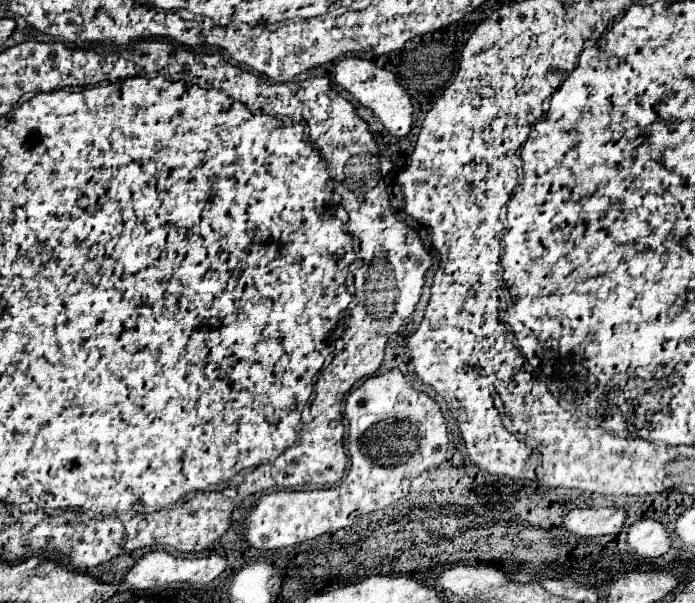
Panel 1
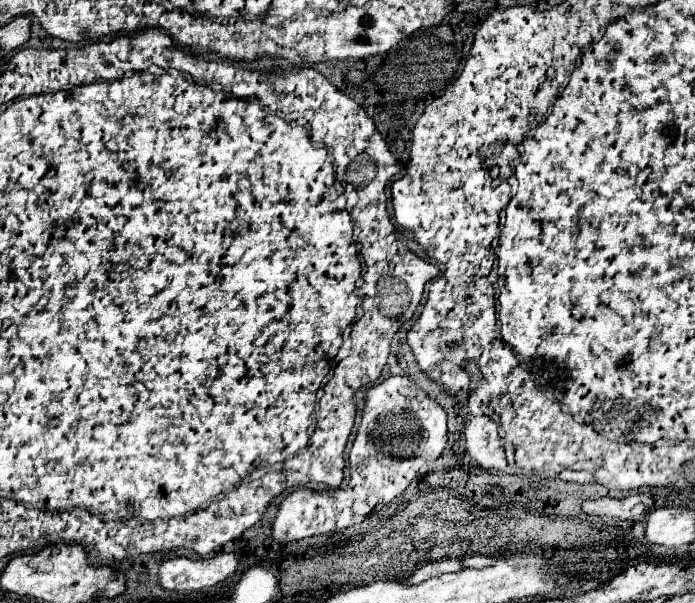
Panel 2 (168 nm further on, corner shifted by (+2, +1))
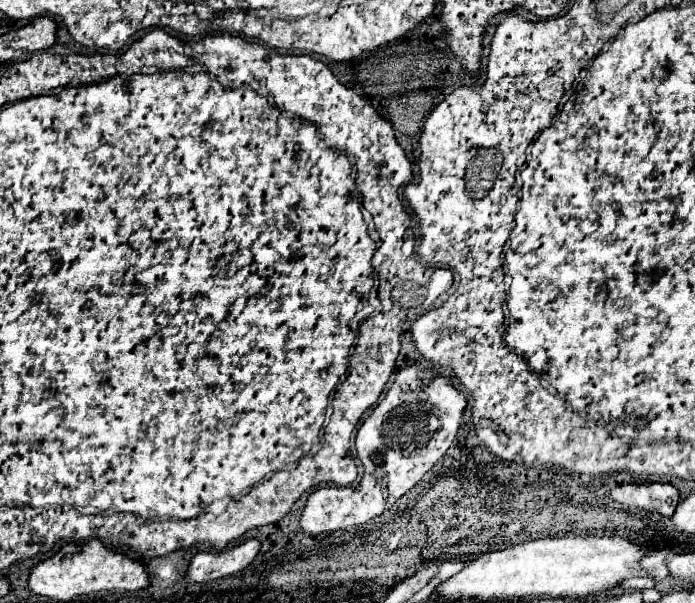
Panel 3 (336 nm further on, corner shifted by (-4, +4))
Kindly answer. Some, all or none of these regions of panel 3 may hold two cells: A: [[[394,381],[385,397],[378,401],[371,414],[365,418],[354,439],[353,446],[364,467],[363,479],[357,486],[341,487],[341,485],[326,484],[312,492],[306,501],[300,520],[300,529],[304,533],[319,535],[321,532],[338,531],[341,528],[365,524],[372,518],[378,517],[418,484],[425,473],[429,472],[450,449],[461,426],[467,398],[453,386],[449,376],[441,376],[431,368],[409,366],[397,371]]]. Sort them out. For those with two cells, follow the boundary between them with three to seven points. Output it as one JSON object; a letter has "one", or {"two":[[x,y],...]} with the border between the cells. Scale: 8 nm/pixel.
{"A":"one"}

